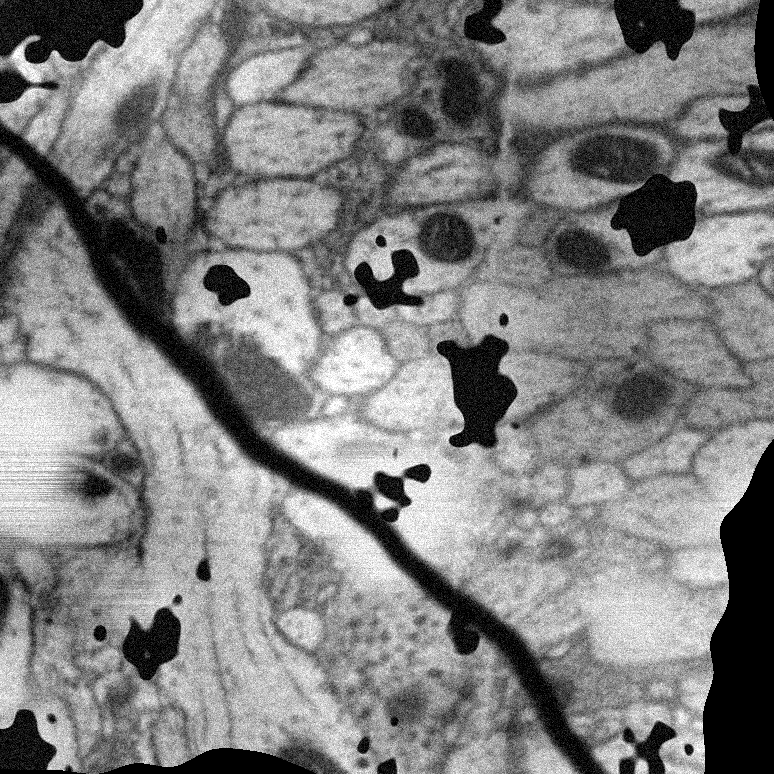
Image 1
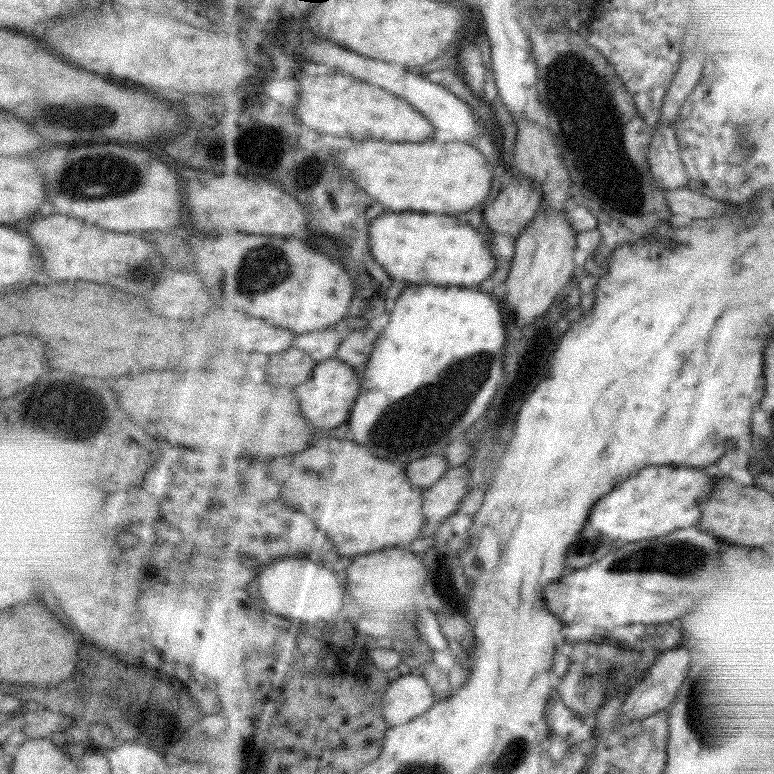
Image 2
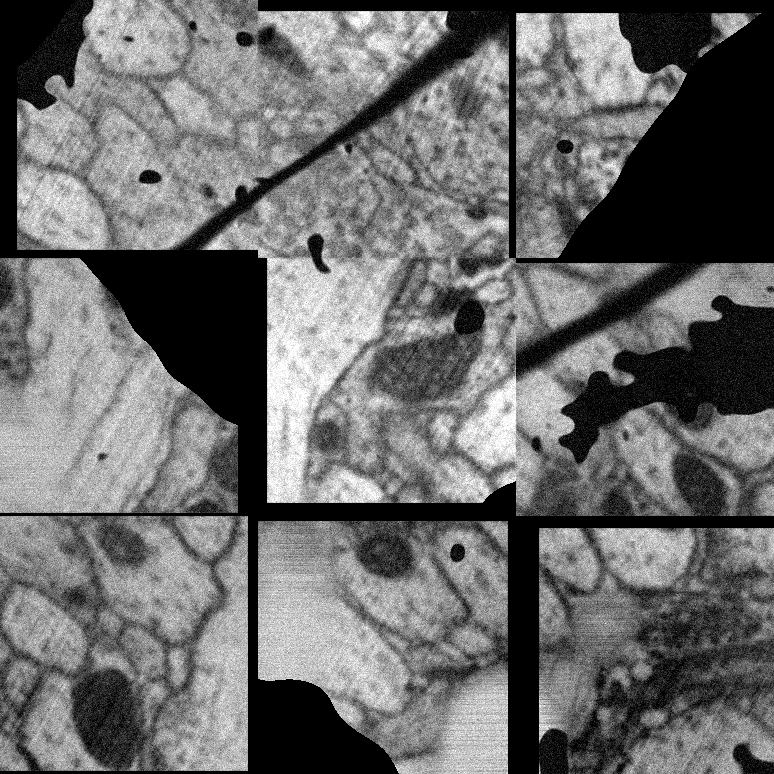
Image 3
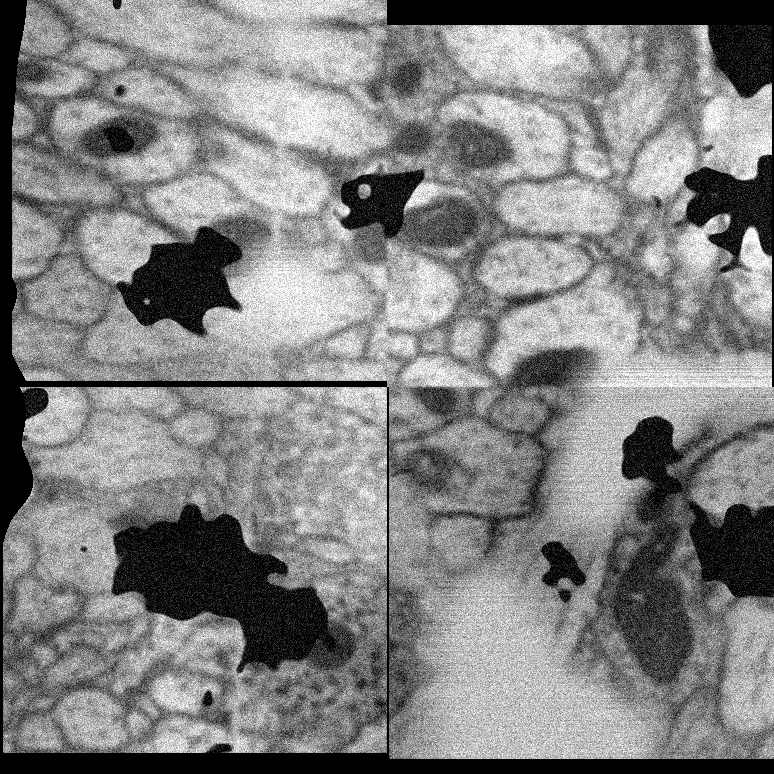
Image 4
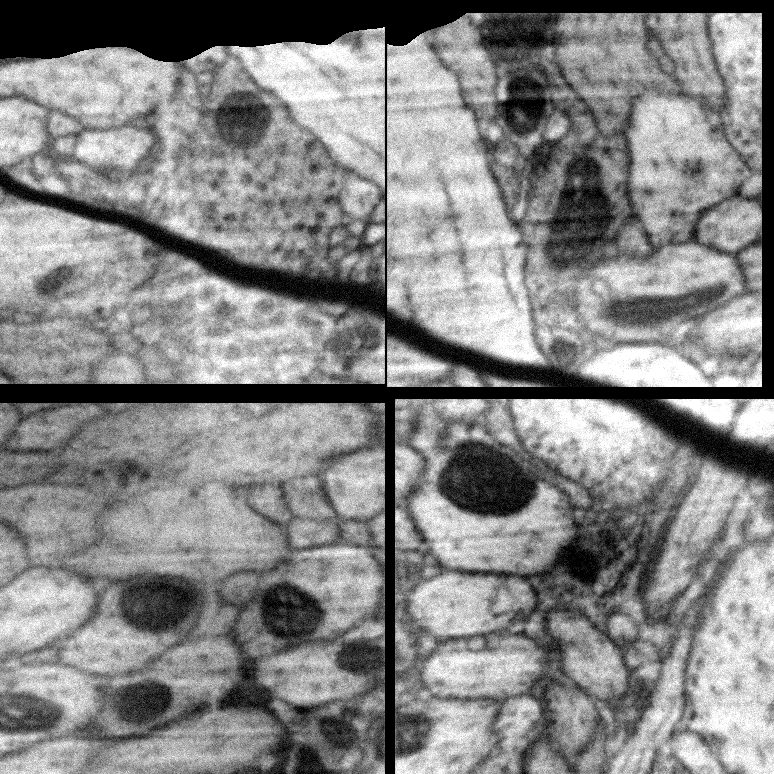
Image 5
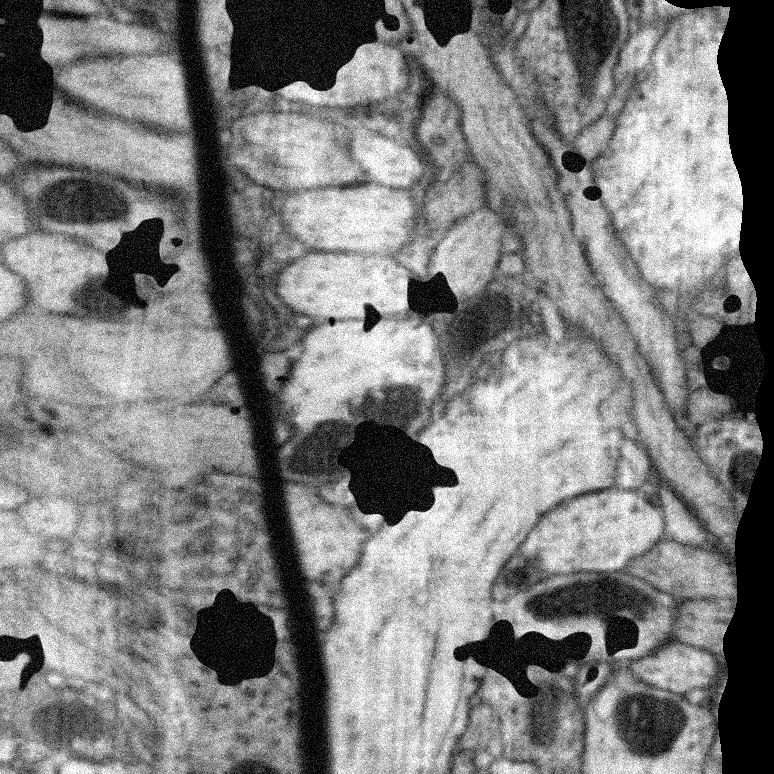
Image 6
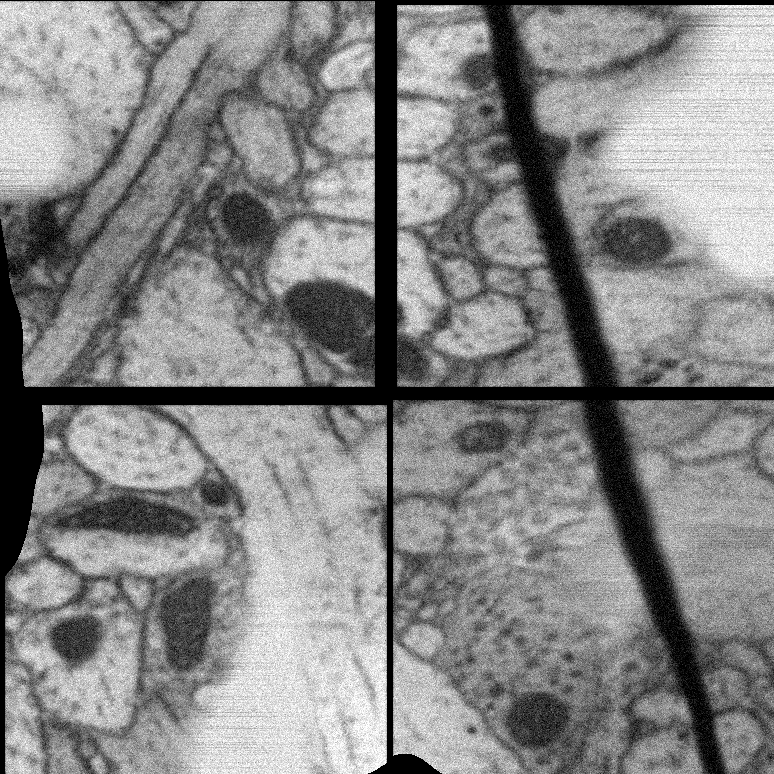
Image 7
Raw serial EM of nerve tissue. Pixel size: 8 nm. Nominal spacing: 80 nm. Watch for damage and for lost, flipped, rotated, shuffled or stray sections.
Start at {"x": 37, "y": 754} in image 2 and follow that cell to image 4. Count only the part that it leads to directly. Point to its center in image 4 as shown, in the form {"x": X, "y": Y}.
{"x": 91, "y": 720}

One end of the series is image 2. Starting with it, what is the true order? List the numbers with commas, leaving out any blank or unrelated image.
2, 1, 6, 7, 5, 3, 4

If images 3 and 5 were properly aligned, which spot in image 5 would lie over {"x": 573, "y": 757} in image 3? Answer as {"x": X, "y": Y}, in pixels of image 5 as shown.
{"x": 659, "y": 724}

